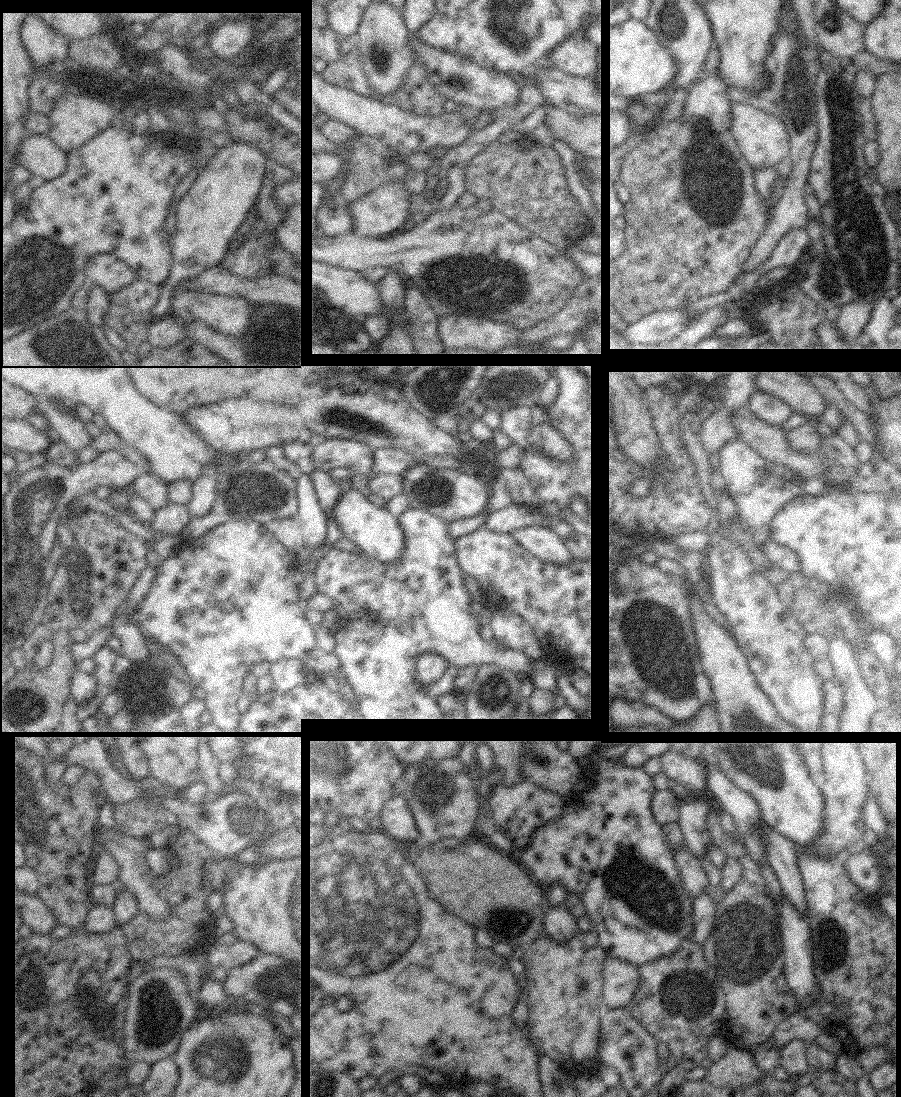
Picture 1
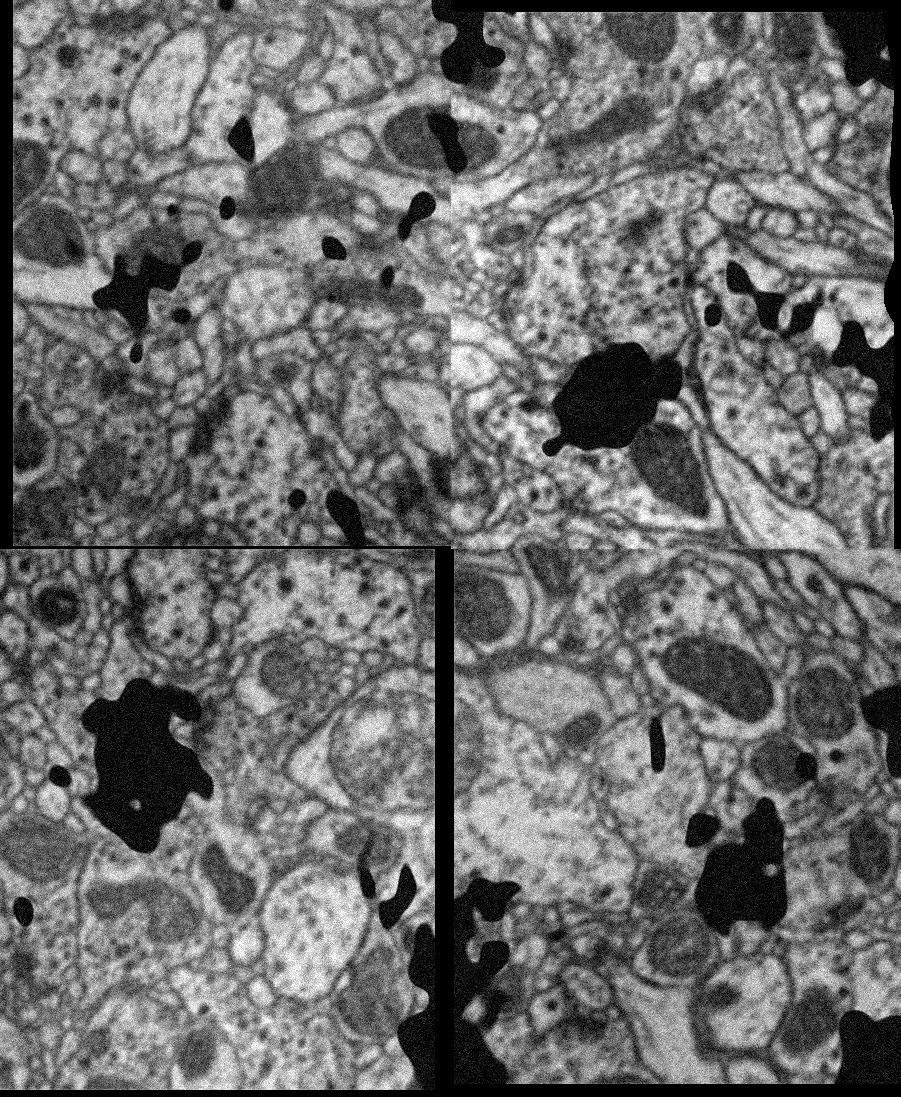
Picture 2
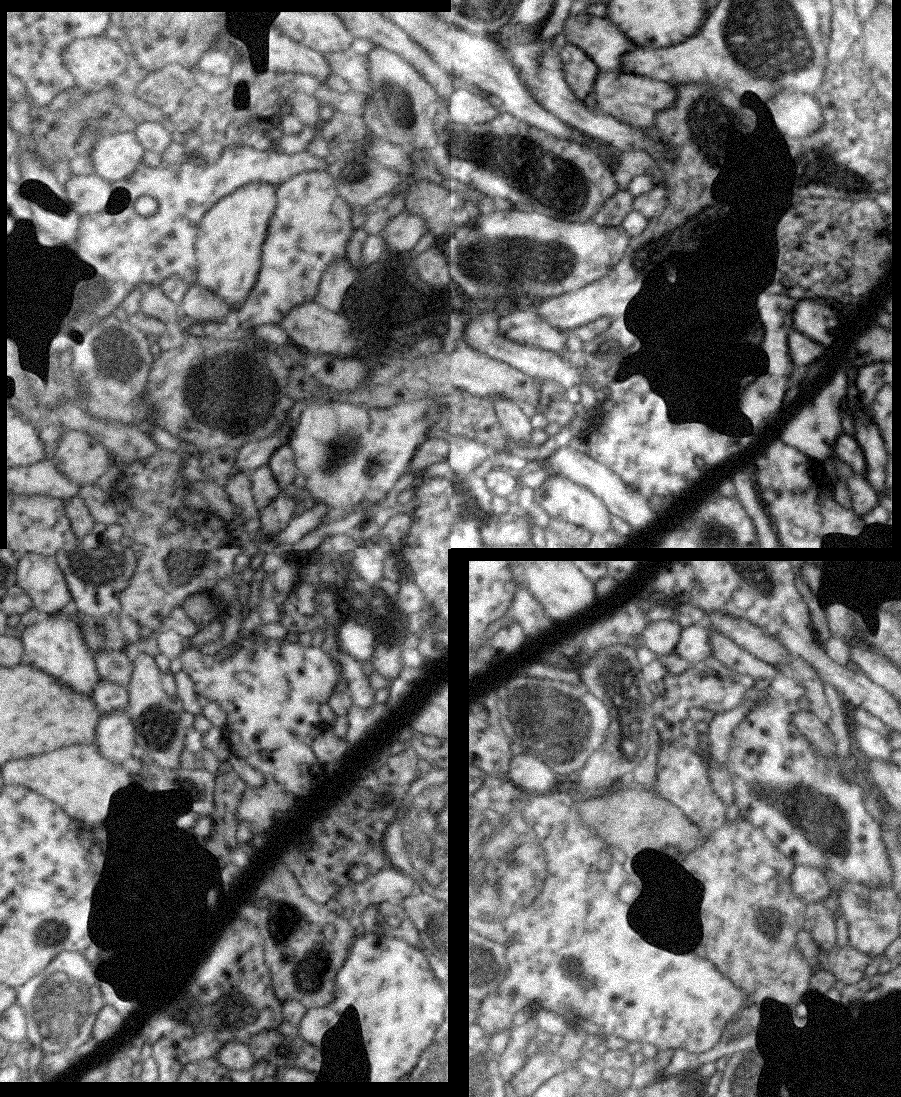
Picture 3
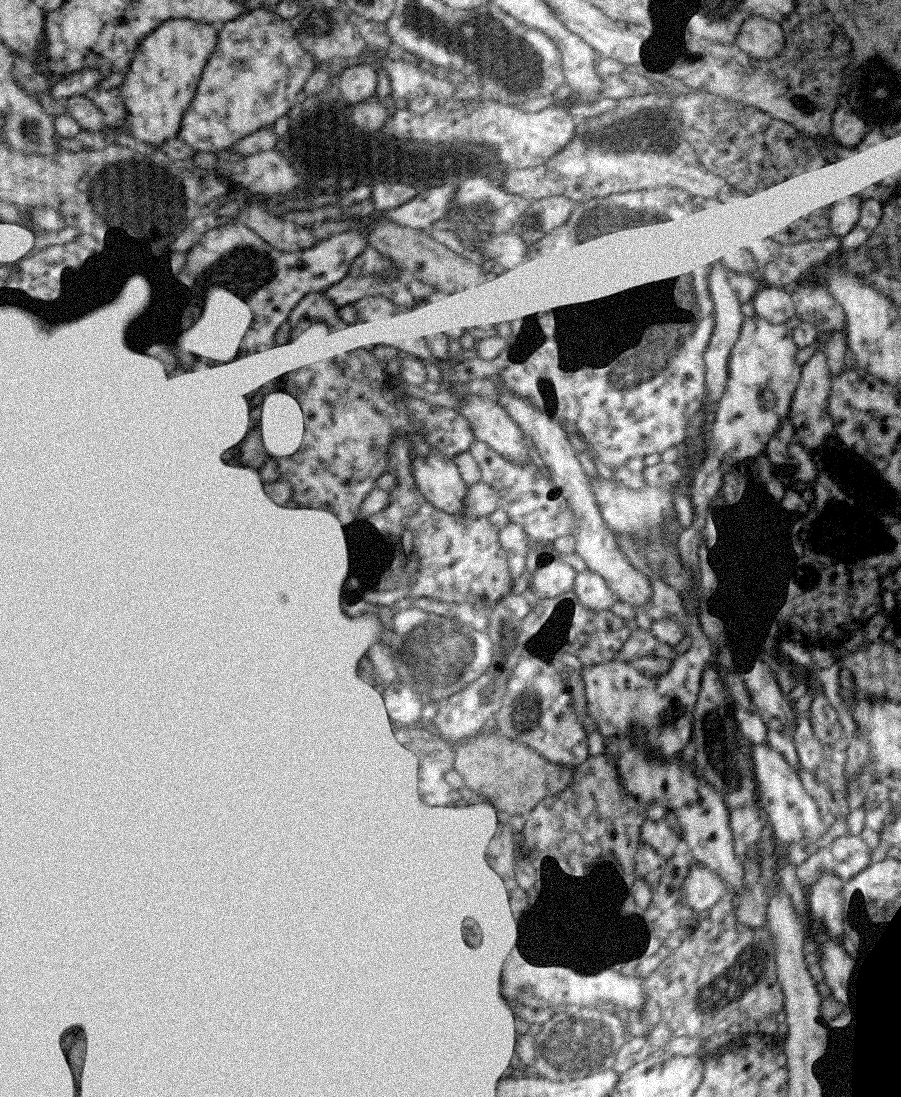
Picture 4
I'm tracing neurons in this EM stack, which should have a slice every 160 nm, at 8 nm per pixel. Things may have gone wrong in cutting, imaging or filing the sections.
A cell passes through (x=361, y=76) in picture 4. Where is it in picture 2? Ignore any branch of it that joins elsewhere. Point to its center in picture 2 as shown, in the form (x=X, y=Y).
(x=310, y=99)

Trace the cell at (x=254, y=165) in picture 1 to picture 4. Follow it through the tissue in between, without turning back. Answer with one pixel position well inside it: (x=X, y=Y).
(x=164, y=78)

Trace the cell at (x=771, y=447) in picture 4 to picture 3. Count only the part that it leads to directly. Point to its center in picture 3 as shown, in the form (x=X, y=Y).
(x=865, y=497)

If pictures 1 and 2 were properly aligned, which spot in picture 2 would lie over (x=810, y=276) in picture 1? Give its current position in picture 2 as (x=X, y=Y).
(x=751, y=91)

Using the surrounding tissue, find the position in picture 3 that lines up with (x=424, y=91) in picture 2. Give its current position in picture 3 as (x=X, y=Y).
(x=481, y=217)

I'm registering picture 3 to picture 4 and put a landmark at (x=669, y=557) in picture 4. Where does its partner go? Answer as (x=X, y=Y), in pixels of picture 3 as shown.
(x=779, y=594)

